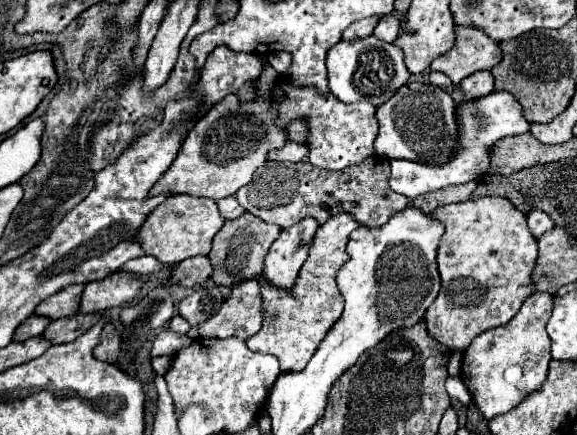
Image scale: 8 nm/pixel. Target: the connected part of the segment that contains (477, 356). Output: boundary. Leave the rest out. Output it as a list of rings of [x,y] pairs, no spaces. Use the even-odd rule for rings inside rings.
[[[532,295],[524,301],[520,311],[506,325],[482,333],[464,351],[462,381],[486,419],[494,419],[498,415],[508,413],[510,409],[520,405],[528,397],[528,393],[534,393],[544,385],[548,365],[552,361],[550,337],[546,333],[550,313],[552,295]]]

